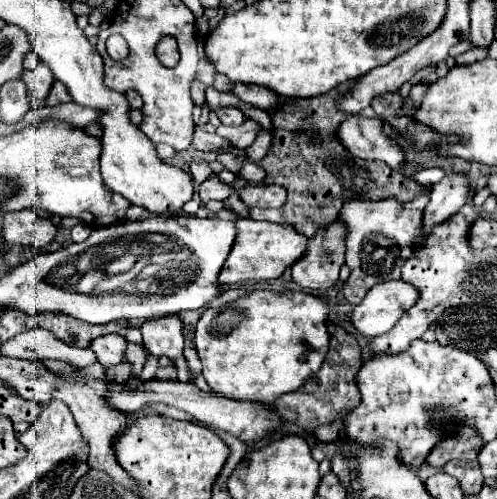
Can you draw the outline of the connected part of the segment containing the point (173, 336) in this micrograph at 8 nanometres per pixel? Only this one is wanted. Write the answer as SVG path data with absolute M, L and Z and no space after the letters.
M176 314L146 320L140 326L140 332L144 336L144 346L146 346L148 354L168 356L176 364L178 380L188 380L192 376L188 362L184 360L184 354L182 354L182 348L184 348L182 320Z

